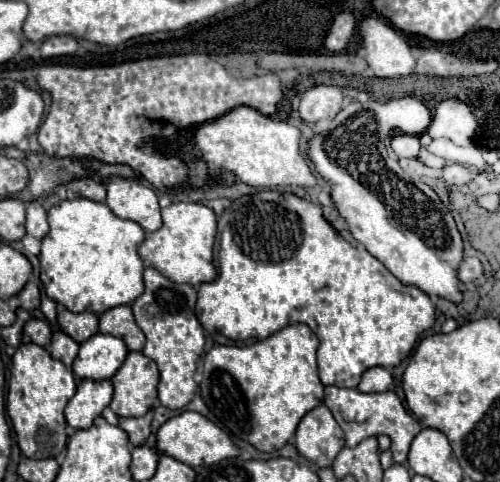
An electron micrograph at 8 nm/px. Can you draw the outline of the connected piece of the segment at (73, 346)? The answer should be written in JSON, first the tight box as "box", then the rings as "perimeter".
{"box":[48,331,78,369],"perimeter":[[[60,331],[60,333],[54,333],[48,351],[50,351],[50,355],[52,355],[54,359],[62,361],[62,363],[70,369],[74,357],[78,355],[78,343],[76,343],[72,337],[68,337],[66,333]]]}

